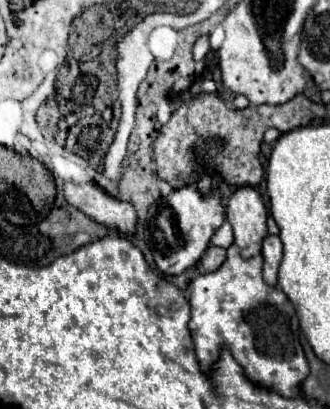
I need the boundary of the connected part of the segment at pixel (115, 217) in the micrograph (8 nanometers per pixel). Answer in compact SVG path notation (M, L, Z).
M70 182L64 184L64 196L72 206L80 208L88 218L92 218L104 226L116 228L120 232L126 232L130 236L134 234L136 210L130 202L116 200L114 196L108 196L106 192L98 190L92 184L76 186Z

